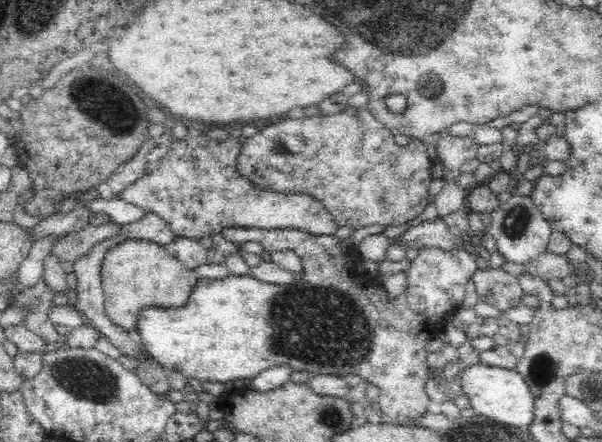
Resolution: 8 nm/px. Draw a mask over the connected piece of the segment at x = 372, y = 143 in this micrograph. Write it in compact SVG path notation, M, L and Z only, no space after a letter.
M349 105L346 110L330 115L320 113L300 119L285 117L278 123L261 127L260 131L254 136L241 139L237 169L238 172L255 187L264 188L266 191L276 191L277 193L304 193L305 195L310 195L313 199L318 199L332 215L333 220L338 222L338 227L348 225L357 230L361 227L366 227L368 224L376 224L383 227L400 225L422 214L426 207L432 202L432 198L428 196L428 186L433 180L432 164L434 161L430 160L430 157L426 154L427 146L421 140L410 138L407 145L400 146L394 142L394 136L395 135L392 134L386 126L374 118L372 110L366 105L360 107Z

